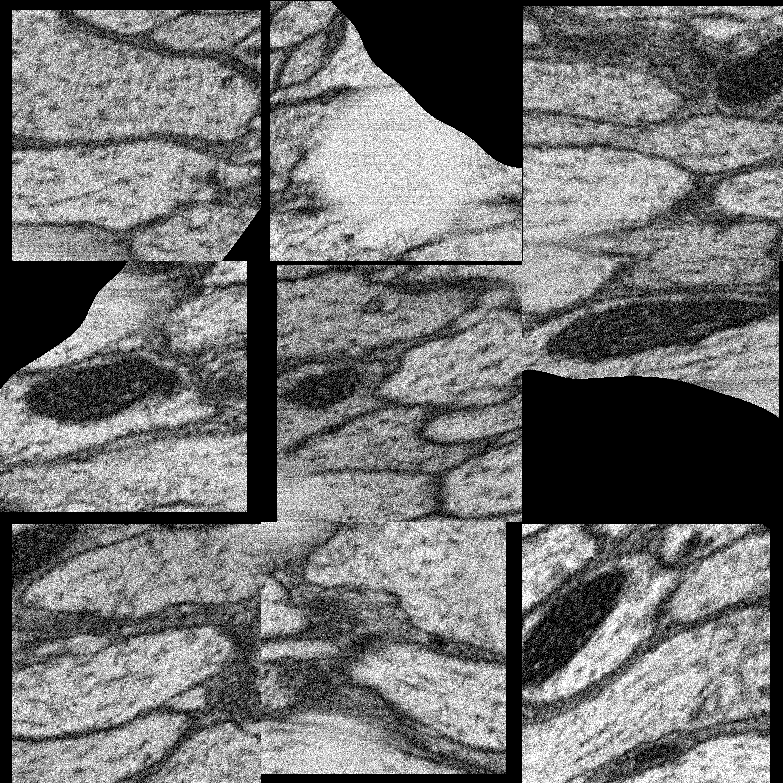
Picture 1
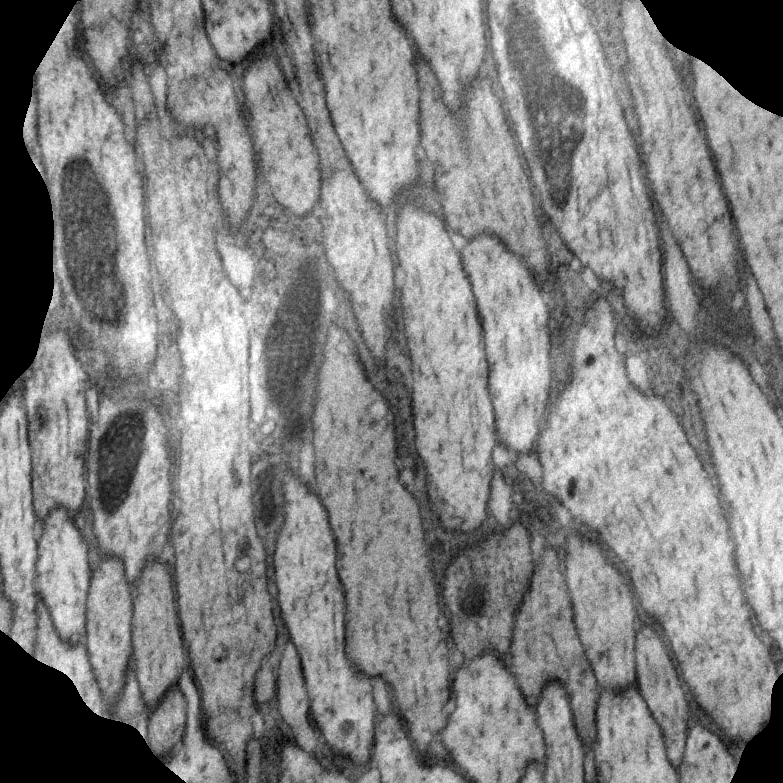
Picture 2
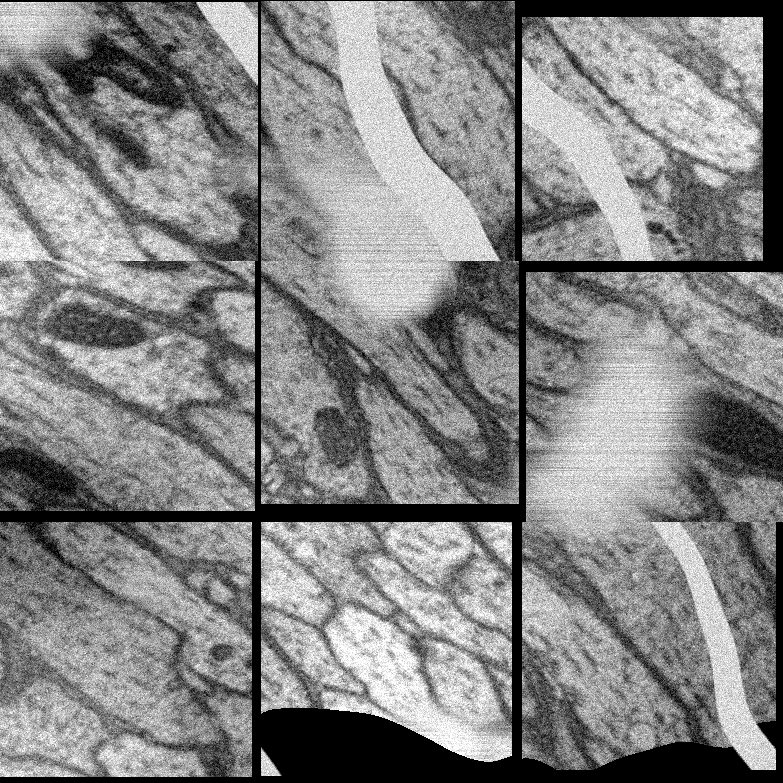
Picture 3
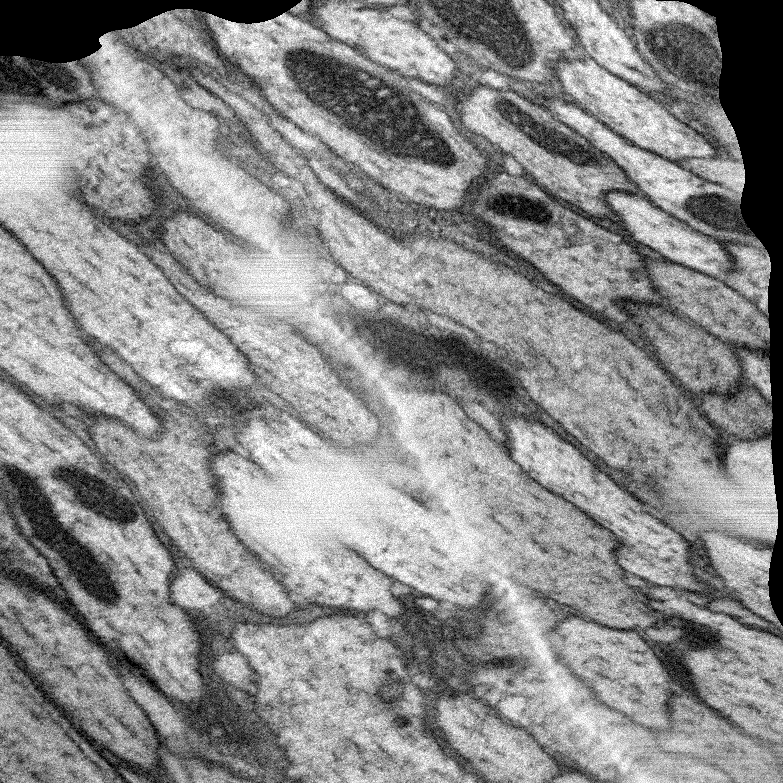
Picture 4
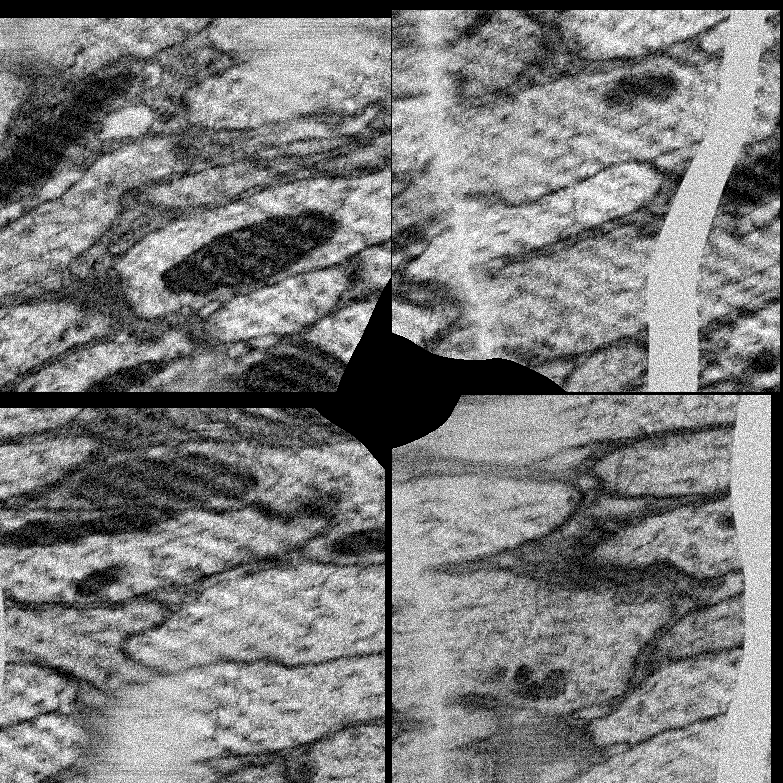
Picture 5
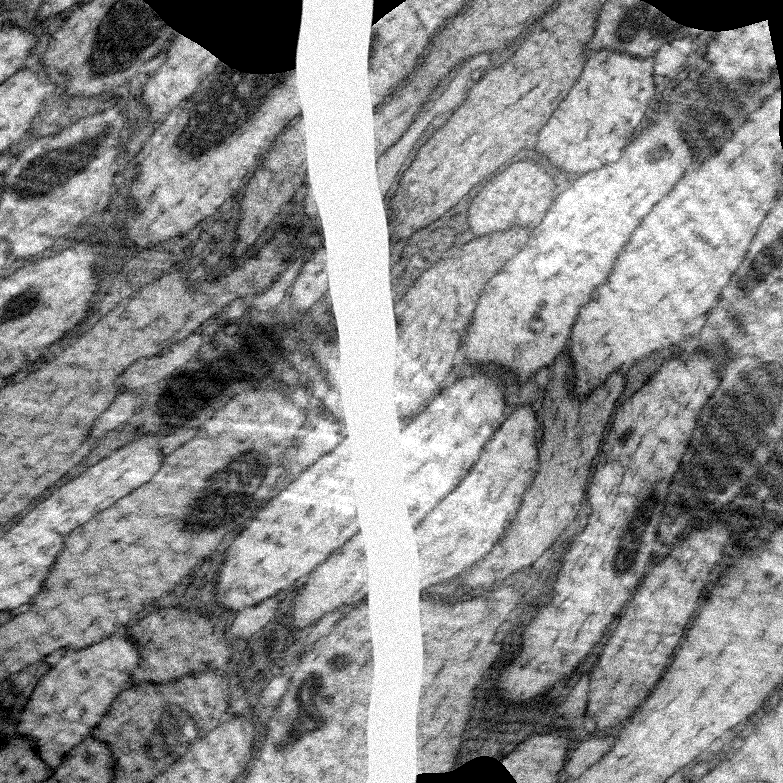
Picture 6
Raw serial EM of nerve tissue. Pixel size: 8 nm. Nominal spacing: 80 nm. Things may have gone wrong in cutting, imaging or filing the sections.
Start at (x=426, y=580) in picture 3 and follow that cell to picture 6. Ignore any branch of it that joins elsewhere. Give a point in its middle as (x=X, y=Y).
(x=68, y=703)

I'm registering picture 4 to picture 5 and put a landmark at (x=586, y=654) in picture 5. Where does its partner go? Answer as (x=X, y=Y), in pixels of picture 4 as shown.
(x=346, y=683)

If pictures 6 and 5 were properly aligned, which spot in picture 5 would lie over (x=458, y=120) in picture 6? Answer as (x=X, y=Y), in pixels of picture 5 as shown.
(x=287, y=116)

